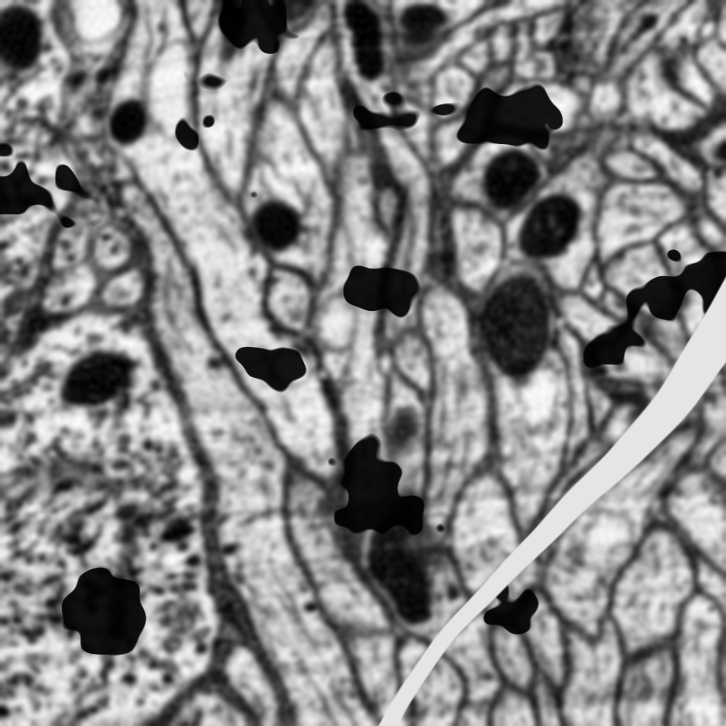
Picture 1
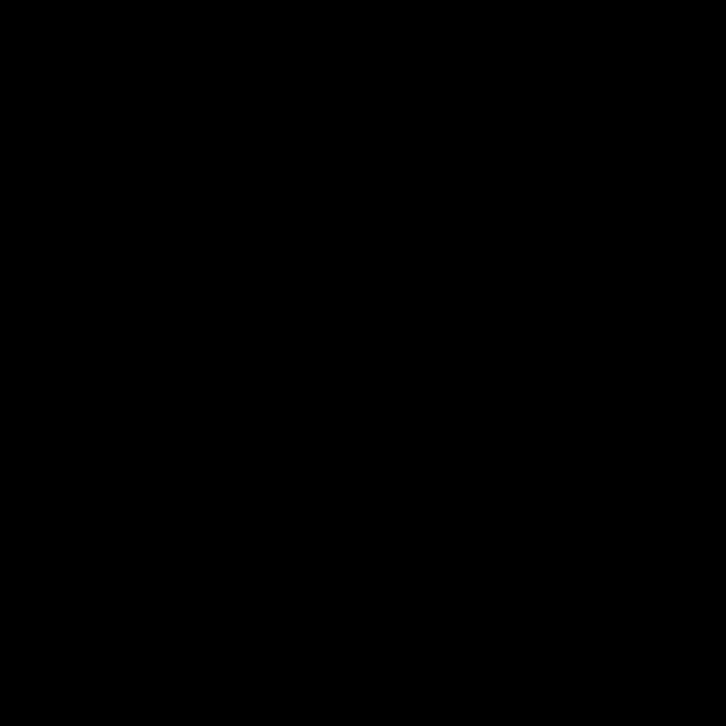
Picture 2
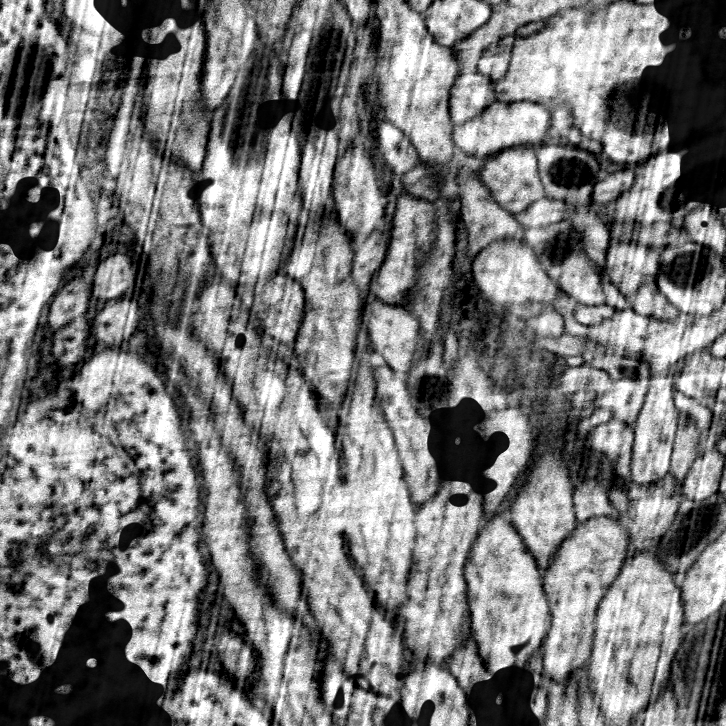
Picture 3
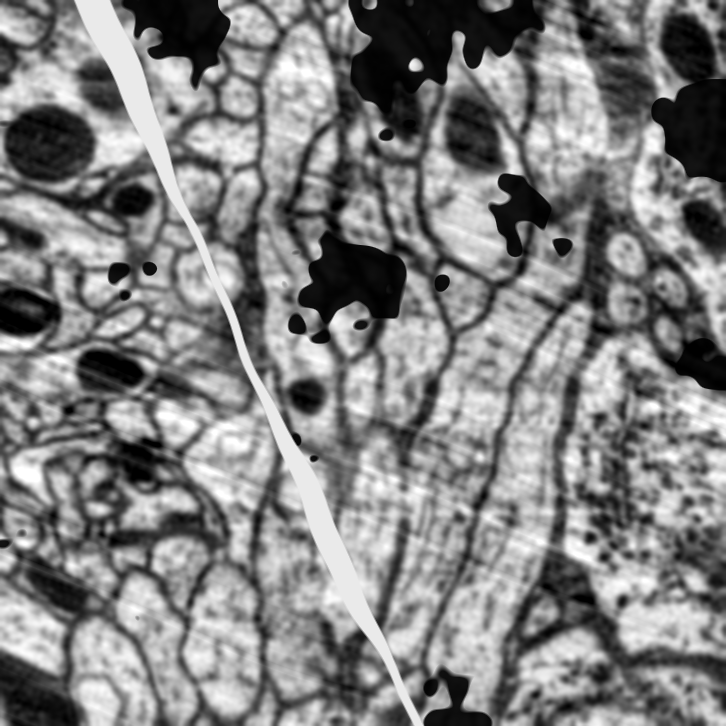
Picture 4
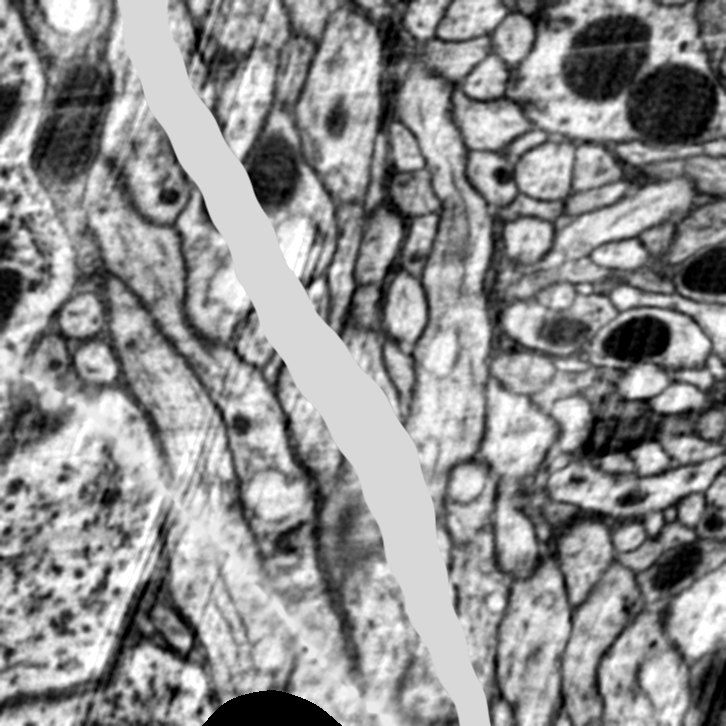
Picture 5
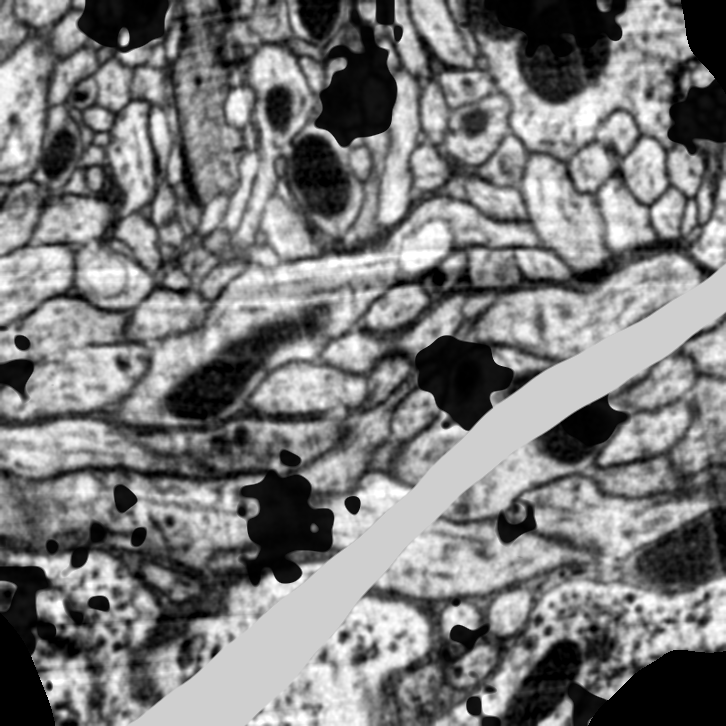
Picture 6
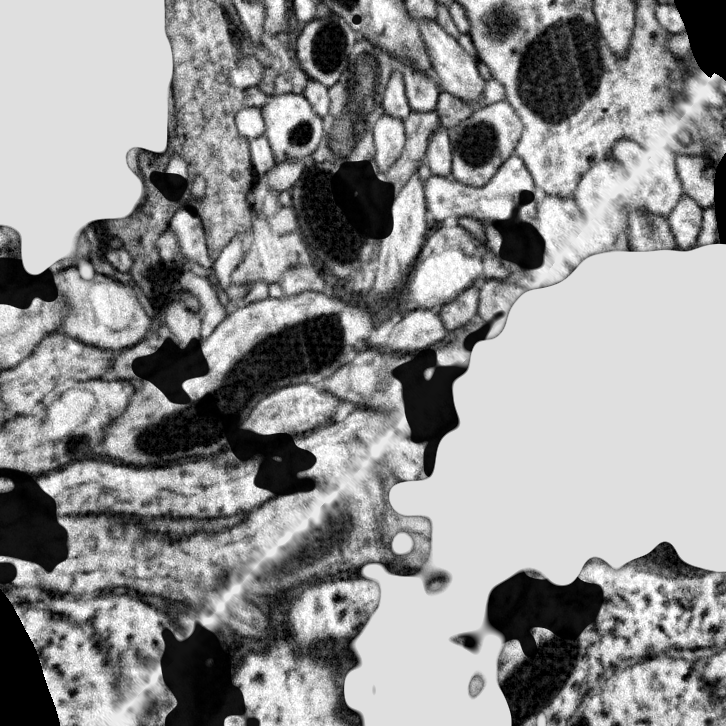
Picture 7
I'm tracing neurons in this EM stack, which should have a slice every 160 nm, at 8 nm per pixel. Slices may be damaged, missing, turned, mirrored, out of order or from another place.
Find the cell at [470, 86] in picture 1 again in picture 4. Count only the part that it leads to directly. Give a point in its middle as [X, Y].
[239, 97]

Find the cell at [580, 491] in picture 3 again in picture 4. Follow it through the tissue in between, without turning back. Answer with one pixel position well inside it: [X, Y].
[127, 554]

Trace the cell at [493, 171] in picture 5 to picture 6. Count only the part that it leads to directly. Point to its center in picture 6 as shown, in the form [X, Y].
[504, 204]

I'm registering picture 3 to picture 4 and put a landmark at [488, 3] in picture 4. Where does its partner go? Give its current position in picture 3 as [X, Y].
[215, 23]

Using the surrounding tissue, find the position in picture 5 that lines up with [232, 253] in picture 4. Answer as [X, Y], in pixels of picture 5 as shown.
[512, 237]

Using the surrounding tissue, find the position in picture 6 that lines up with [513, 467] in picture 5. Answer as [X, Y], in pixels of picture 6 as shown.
[205, 264]

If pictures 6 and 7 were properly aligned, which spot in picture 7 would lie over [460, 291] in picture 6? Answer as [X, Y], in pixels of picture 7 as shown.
[473, 324]

